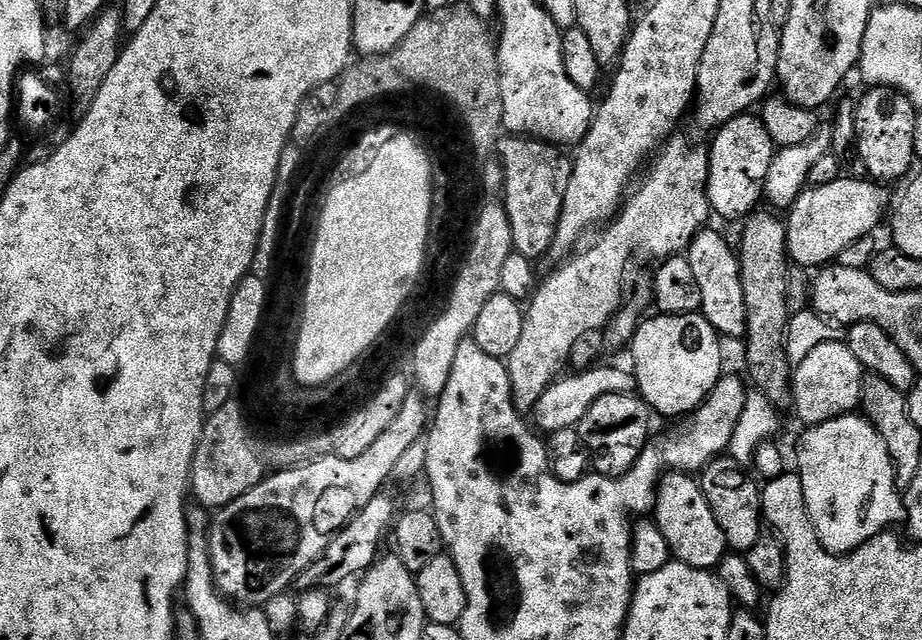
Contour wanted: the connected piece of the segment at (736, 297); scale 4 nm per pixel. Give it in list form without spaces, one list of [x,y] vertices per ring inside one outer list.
[[[712,226],[705,227],[692,239],[690,247],[686,252],[688,261],[694,266],[694,274],[700,283],[702,290],[702,314],[716,328],[721,337],[738,336],[745,337],[747,328],[747,314],[745,292],[743,282],[740,278],[740,258],[735,247],[728,245],[728,240],[720,232],[715,232]]]

